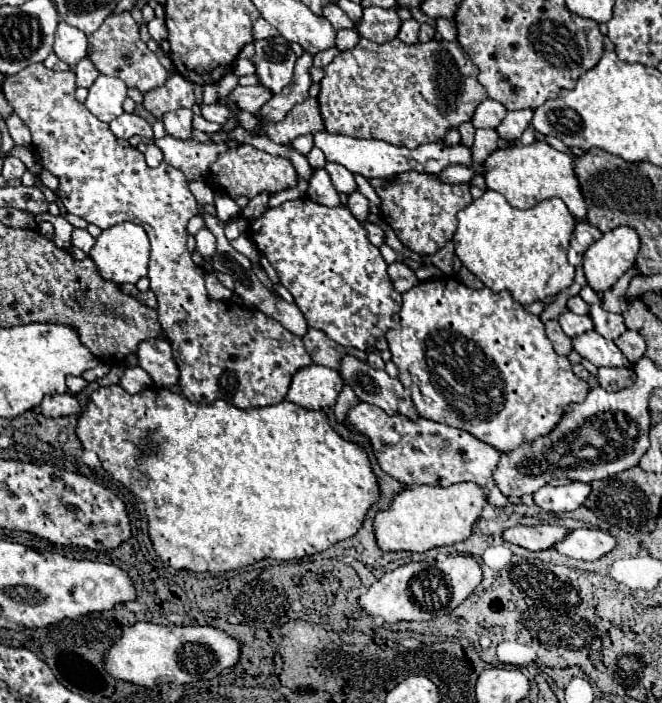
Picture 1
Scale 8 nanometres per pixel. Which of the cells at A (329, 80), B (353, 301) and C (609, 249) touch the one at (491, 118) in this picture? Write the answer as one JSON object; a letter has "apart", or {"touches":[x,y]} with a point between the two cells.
{"A":{"touches":[476,108]},"B":"apart","C":"apart"}

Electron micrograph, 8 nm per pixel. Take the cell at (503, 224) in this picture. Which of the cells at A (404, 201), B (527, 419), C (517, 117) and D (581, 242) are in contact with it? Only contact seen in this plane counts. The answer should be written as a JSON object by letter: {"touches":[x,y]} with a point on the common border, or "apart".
{"A":{"touches":[457,218]},"B":{"touches":[506,290]},"C":"apart","D":{"touches":[568,247]}}

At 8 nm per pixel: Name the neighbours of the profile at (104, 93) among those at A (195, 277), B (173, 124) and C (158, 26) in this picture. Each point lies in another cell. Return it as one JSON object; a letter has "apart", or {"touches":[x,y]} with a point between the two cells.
{"A":{"touches":[94,114]},"B":"apart","C":"apart"}

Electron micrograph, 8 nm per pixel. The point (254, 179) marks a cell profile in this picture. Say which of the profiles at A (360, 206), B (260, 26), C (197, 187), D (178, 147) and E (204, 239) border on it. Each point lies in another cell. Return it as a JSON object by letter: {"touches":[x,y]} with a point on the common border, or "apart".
{"A":"apart","B":"apart","C":{"touches":[210,185]},"D":{"touches":[217,158]},"E":"apart"}

